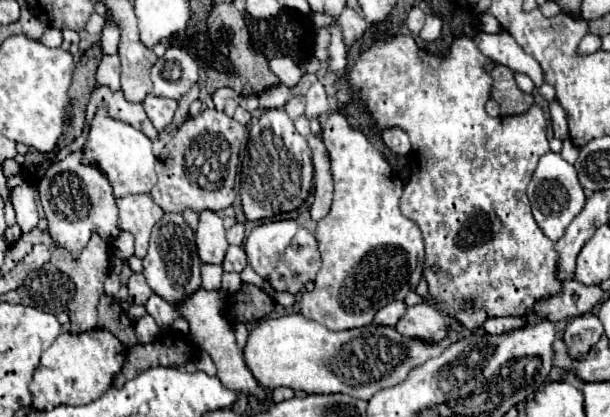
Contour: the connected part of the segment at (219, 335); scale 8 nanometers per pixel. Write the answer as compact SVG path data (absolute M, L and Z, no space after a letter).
M200 289L196 291L196 295L192 295L192 299L188 299L188 303L184 303L184 307L180 307L180 315L190 323L190 335L194 337L198 347L210 353L214 365L218 367L218 379L224 383L224 387L232 391L240 391L240 393L252 393L258 399L264 399L264 389L258 385L254 375L248 371L242 351L236 345L232 325L220 313L222 303L224 303L224 297L220 291Z

